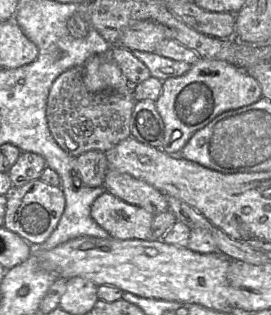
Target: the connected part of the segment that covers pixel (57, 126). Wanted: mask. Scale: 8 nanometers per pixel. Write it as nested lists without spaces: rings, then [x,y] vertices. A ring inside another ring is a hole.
[[[76,66],[60,74],[52,84],[46,106],[49,130],[58,145],[71,156],[77,158],[93,150],[105,153],[131,136],[130,123],[136,102],[133,98],[132,86],[131,92],[127,93],[89,91],[84,82],[84,66]]]

